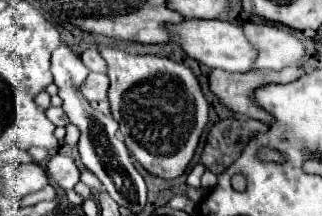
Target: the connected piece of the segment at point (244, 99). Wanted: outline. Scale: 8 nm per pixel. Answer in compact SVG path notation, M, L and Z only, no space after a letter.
M288 66L288 68L284 68L284 70L278 70L278 72L274 72L274 70L250 70L250 72L224 72L224 70L210 70L210 74L208 74L208 86L210 86L210 92L226 106L226 108L230 108L232 112L236 112L236 114L246 114L246 116L250 116L250 118L256 118L256 120L262 120L262 122L266 122L266 124L270 124L272 122L272 116L270 114L266 114L262 108L258 108L252 100L250 100L250 94L256 90L256 88L260 88L260 86L264 86L264 84L270 84L270 82L294 82L298 76L302 76L306 70L304 68L300 68L300 66Z

